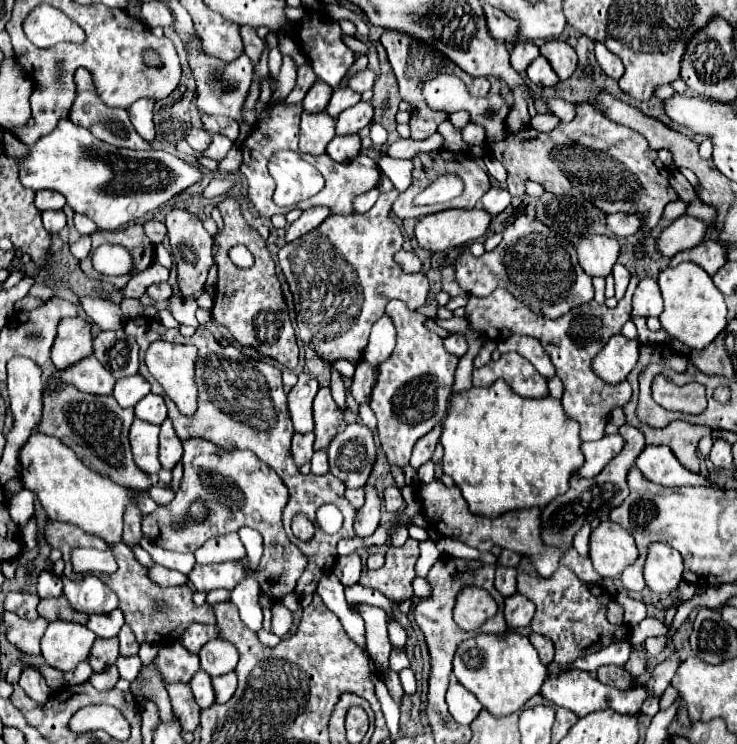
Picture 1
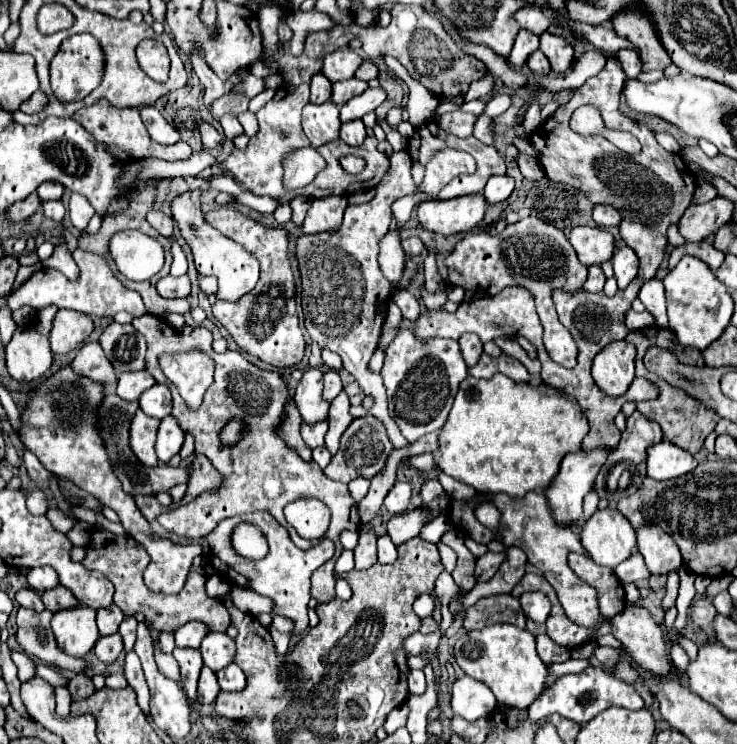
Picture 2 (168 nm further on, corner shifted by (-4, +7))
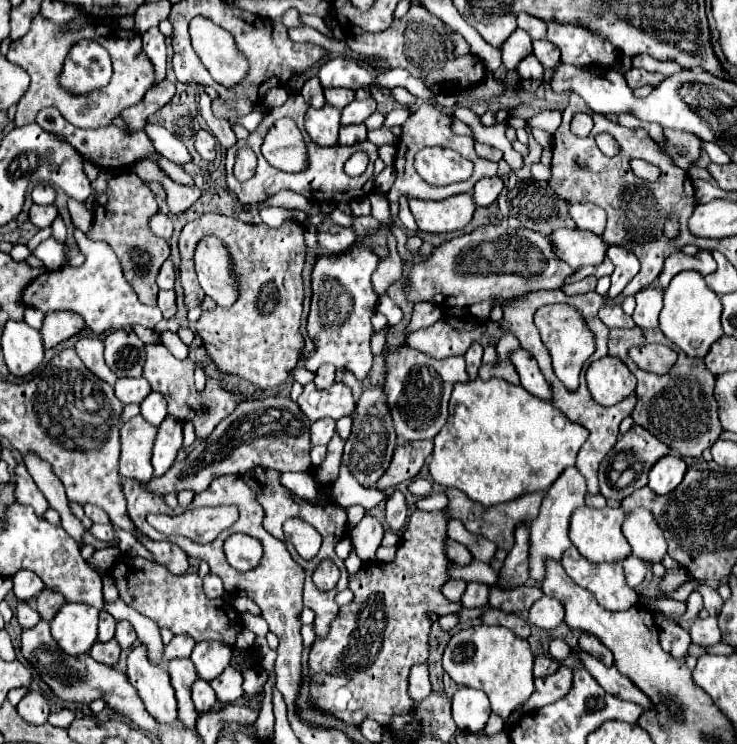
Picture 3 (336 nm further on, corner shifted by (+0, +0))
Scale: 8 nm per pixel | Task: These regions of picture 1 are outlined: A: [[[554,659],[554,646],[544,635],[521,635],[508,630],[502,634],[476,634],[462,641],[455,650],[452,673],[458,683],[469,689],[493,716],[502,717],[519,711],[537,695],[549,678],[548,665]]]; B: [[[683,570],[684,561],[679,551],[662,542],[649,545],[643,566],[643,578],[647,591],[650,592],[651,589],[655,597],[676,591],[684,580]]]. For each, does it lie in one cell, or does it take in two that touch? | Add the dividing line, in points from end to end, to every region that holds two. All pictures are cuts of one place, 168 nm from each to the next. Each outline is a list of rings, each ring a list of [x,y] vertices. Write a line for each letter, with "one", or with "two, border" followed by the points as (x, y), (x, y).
A: two, border (529, 636), (530, 644), (536, 650), (538, 658), (547, 666)
B: one

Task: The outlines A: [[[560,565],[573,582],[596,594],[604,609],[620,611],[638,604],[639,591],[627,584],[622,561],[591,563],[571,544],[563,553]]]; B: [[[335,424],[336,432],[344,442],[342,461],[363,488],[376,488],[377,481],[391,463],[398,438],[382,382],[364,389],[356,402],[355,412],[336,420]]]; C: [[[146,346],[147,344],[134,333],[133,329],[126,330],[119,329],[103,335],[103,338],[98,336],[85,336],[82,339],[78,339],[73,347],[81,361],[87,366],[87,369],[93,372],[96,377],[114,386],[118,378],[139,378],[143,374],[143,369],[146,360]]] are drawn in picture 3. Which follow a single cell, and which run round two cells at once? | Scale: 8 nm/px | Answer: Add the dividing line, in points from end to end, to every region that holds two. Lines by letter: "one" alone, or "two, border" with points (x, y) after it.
A: one
B: two, border (352, 414), (352, 426), (344, 443)
C: two, border (103, 338), (103, 357), (105, 363), (117, 378)

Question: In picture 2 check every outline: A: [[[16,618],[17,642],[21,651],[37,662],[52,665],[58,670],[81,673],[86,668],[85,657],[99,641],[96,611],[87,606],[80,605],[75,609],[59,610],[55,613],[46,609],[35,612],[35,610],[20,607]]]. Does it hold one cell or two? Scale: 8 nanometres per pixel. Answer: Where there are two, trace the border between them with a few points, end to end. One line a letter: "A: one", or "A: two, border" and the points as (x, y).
A: two, border (53, 613), (49, 624), (56, 645), (69, 656), (83, 659)

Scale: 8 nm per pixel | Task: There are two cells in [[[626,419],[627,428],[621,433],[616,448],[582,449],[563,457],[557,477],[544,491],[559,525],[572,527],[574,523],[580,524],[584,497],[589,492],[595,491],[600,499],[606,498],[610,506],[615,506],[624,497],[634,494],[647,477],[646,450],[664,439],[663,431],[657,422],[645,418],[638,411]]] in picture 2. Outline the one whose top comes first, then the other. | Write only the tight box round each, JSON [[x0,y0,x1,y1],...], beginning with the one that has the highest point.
[[592,412,664,506],[544,447,613,527]]

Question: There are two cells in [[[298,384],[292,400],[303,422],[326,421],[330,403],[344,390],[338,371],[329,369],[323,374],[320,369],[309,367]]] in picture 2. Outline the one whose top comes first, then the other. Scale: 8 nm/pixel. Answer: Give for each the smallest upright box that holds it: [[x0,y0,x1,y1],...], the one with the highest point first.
[[292,367,330,424],[322,369,344,403]]

